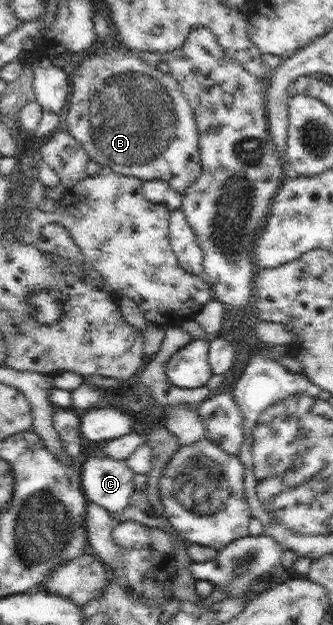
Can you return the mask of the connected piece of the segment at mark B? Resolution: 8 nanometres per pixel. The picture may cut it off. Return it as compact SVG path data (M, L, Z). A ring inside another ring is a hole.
M117 39L111 41L105 41L100 43L94 49L88 52L88 55L81 57L81 66L76 68L75 74L69 77L71 96L67 101L67 132L71 134L79 143L83 145L83 148L87 151L87 154L91 160L94 160L101 164L101 166L108 166L120 175L131 175L140 178L142 181L152 181L153 179L159 179L163 182L167 182L173 191L178 191L181 194L185 194L189 185L199 178L201 174L202 164L200 163L200 150L199 150L199 134L196 119L193 114L193 109L189 105L189 101L185 99L183 90L176 78L173 78L171 74L163 74L161 70L156 67L148 65L140 58L139 51L131 51L120 45Z

